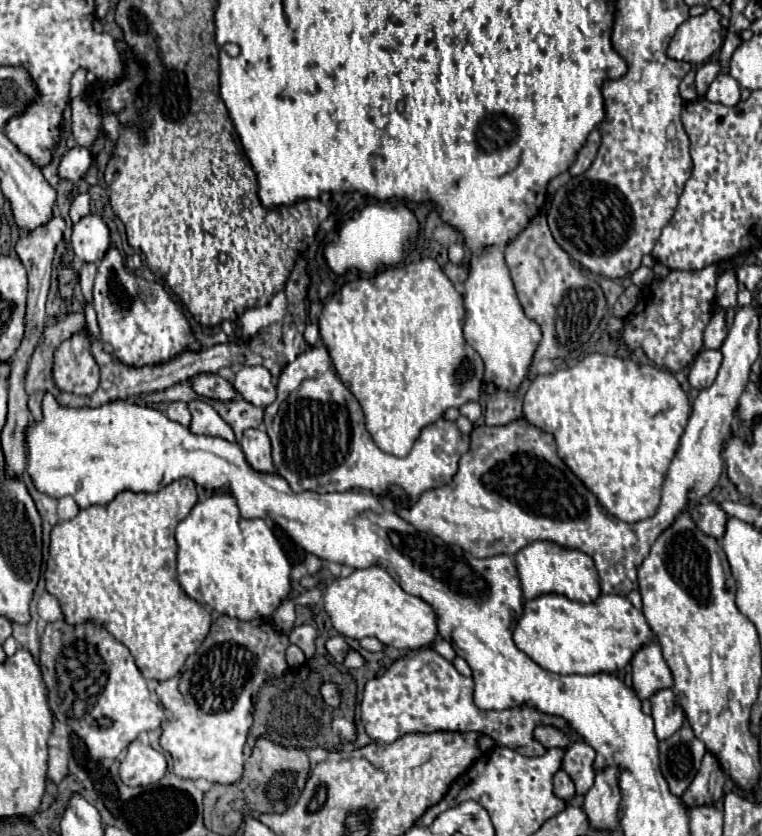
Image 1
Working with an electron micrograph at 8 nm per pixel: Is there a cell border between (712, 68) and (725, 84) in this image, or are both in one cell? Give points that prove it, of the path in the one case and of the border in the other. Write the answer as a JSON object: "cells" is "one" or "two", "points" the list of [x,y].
{"cells":"two","points":[[705,99],[705,93],[708,89],[708,86],[716,79],[716,76],[718,76],[718,74],[721,74],[721,72]]}

